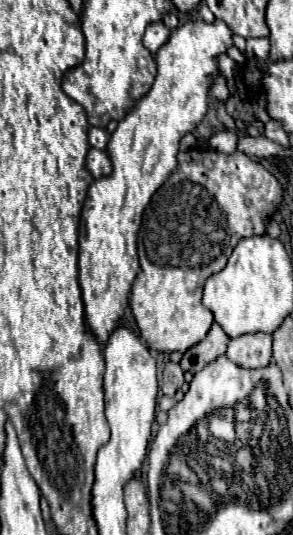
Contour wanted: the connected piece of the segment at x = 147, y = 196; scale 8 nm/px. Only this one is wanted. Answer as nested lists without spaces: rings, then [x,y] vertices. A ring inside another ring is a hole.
[[[214,19],[212,23],[204,21],[188,21],[182,27],[178,27],[170,39],[160,47],[156,53],[156,69],[158,75],[146,95],[142,95],[136,105],[126,113],[126,117],[118,123],[116,131],[112,133],[106,153],[112,161],[112,173],[104,179],[96,179],[92,187],[88,189],[88,199],[82,209],[80,217],[80,289],[84,291],[84,313],[88,315],[88,327],[96,331],[96,339],[104,345],[104,339],[112,333],[112,327],[116,327],[116,319],[124,315],[124,307],[128,305],[128,293],[130,285],[140,271],[138,255],[136,255],[136,235],[142,223],[142,213],[146,205],[150,203],[156,189],[164,183],[164,179],[176,169],[176,155],[180,139],[186,133],[192,133],[198,123],[204,119],[208,111],[208,97],[210,89],[214,85],[214,79],[220,77],[218,69],[218,57],[226,55],[226,51],[232,47],[232,31],[226,27],[222,19]]]

